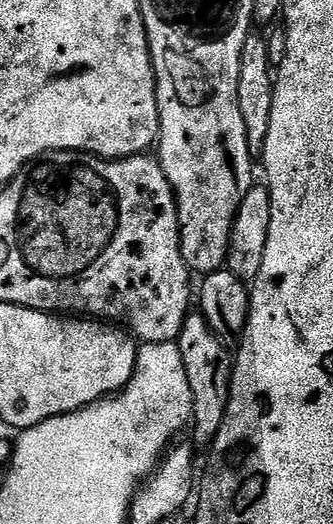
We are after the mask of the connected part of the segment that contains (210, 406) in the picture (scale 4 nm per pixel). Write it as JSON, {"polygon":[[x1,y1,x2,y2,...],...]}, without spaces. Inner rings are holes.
{"polygon":[[201,312,189,314,176,342,180,355,184,359,184,375,188,375,188,387,192,387,192,430,193,440,199,446,209,446,214,436,220,431,220,423,224,423,224,415,228,411,230,398,230,380,234,374,234,357,226,350,227,343,214,333]]}

